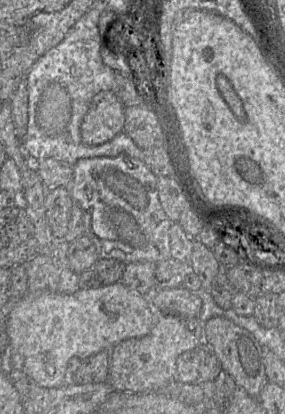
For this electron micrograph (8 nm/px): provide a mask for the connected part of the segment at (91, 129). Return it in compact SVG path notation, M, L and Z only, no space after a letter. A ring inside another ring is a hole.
M113 91L96 94L80 125L81 141L87 146L104 144L124 128L125 106Z

